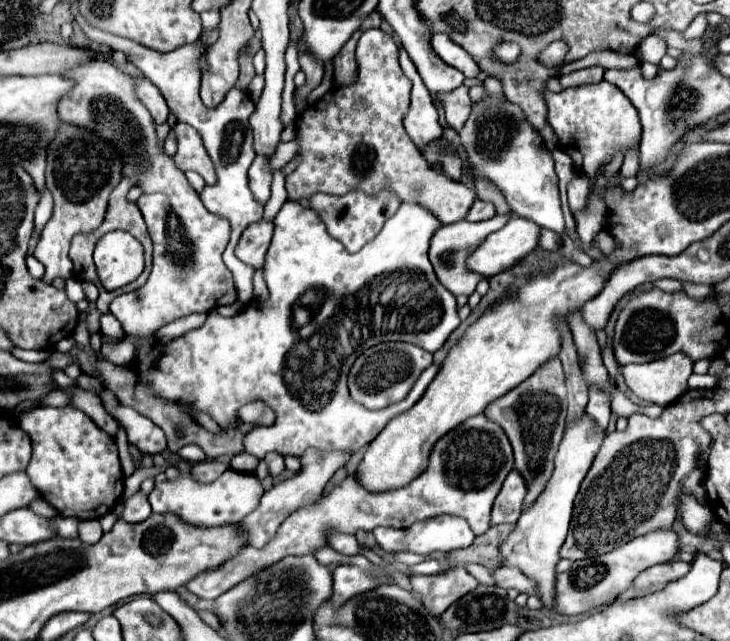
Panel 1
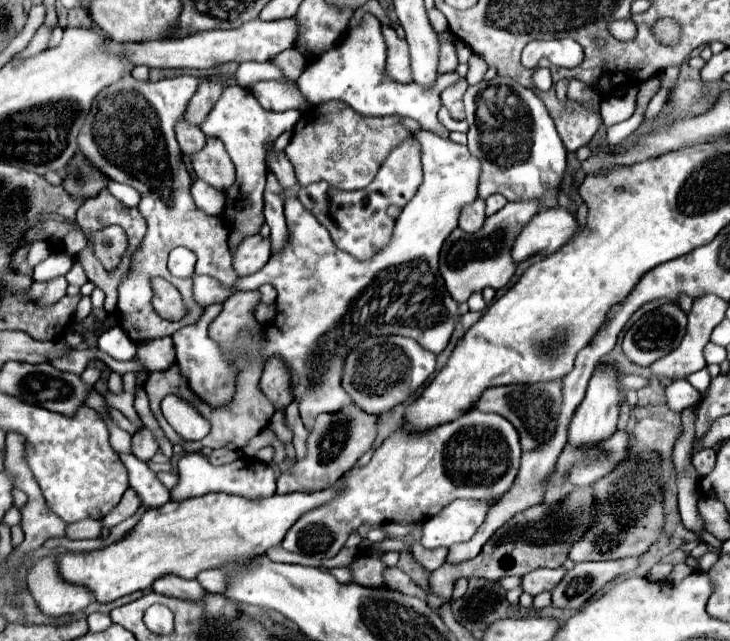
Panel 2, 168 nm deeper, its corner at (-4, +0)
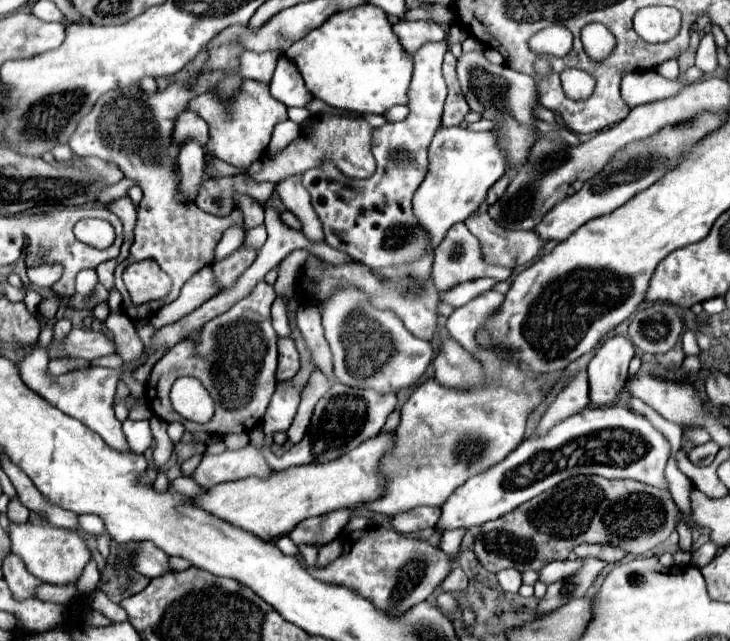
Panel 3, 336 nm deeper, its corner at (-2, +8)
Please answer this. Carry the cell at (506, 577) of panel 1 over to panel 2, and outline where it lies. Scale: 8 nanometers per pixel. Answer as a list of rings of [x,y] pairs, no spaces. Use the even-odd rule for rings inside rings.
[[[538,568],[532,570],[530,574],[522,576],[522,590],[536,596],[544,590],[552,590],[562,578],[564,578],[566,570],[558,568],[558,570],[550,570],[550,568]]]

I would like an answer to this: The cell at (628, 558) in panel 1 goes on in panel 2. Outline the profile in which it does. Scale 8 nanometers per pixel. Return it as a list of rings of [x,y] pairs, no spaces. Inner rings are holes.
[[[620,558],[608,562],[578,562],[574,570],[568,570],[558,588],[552,590],[552,606],[580,608],[610,580],[614,580],[620,574],[636,570],[638,564],[640,564],[638,558]]]

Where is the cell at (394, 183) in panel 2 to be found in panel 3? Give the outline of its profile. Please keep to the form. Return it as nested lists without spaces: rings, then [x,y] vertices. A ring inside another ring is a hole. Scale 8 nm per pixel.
[[[428,42],[412,56],[414,74],[408,90],[410,114],[406,120],[384,124],[374,130],[372,154],[378,164],[374,176],[366,180],[344,178],[342,172],[328,162],[302,174],[302,184],[312,196],[312,208],[320,216],[324,240],[332,248],[346,252],[350,258],[368,264],[370,268],[416,260],[416,256],[422,256],[424,248],[428,248],[424,230],[412,216],[412,196],[426,176],[428,144],[442,118],[446,82],[440,68],[446,50],[446,42]]]

